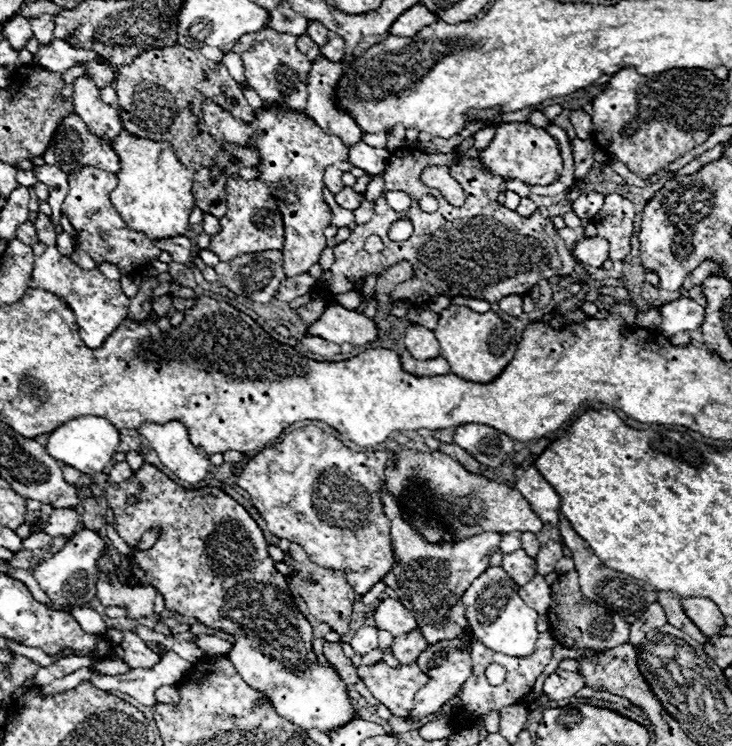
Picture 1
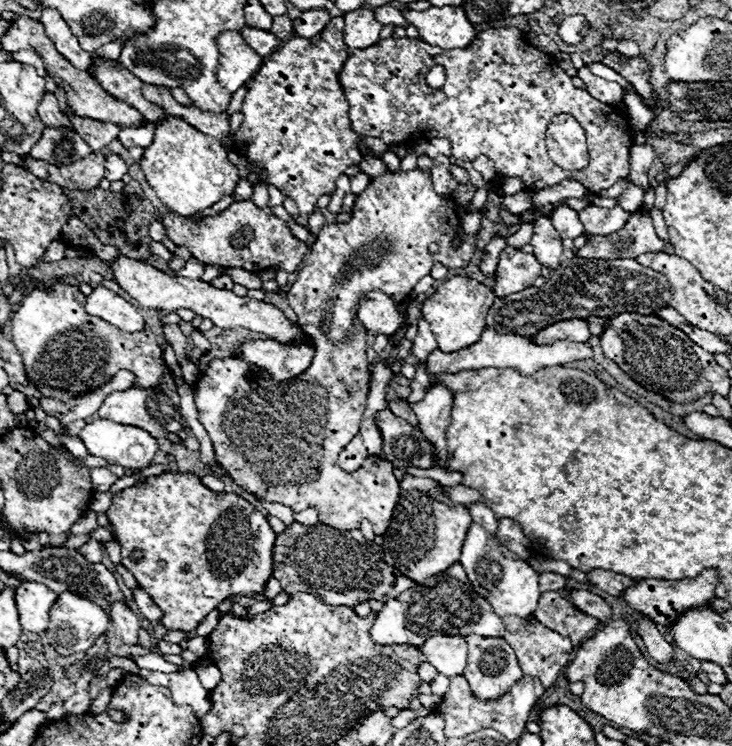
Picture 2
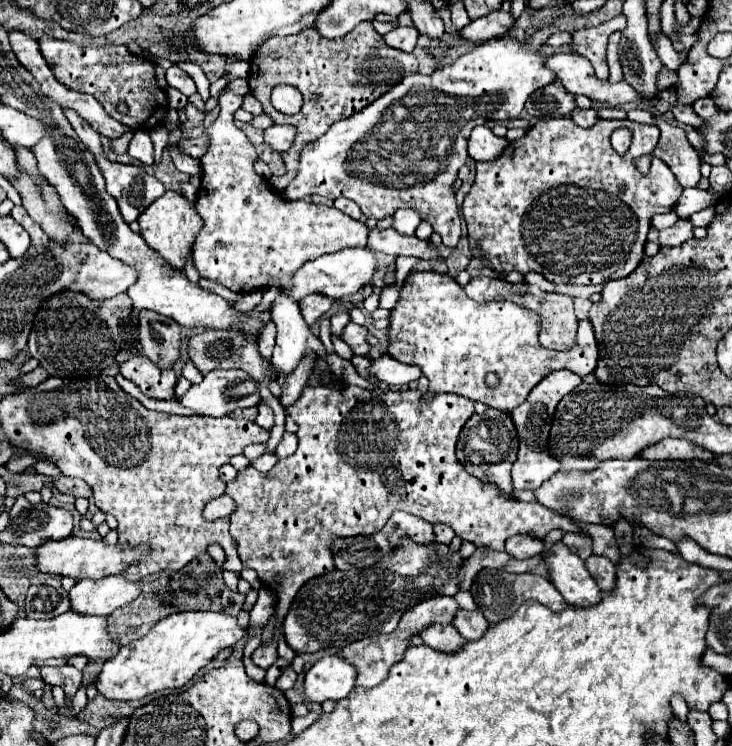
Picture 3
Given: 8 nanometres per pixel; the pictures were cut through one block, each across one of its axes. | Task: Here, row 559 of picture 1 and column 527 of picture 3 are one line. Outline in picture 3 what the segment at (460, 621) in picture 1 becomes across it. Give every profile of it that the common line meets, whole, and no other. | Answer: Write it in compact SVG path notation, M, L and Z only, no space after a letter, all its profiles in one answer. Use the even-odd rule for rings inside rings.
M556 370L554 374L548 374L548 378L544 378L540 384L536 384L532 388L532 392L528 394L528 398L510 412L512 420L516 422L516 430L518 430L518 438L520 438L520 450L518 450L518 460L514 462L512 468L512 486L514 490L536 490L542 486L542 482L546 482L550 476L554 476L560 470L560 464L556 458L552 458L546 450L548 446L548 432L550 432L550 424L552 424L552 416L554 410L558 406L558 402L572 392L578 384L582 384L582 376L572 374L570 370Z

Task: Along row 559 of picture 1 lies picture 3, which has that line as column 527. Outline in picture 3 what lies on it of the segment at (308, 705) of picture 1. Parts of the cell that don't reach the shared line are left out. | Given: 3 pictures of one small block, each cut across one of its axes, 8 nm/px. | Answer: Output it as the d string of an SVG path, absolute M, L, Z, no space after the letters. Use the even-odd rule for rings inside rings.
M572 118L538 120L526 132L526 136L522 136L520 140L510 142L508 148L504 148L504 154L500 154L500 158L496 158L492 162L476 162L476 178L474 178L474 184L472 184L472 188L466 194L464 204L462 204L462 214L464 214L466 226L468 226L470 244L476 244L482 250L482 254L488 258L492 270L496 270L498 274L504 274L504 272L510 272L510 270L516 270L516 272L522 272L522 274L524 272L540 272L546 280L564 282L564 284L606 284L610 280L626 278L630 272L634 272L638 268L640 260L644 258L644 244L646 244L646 236L648 236L648 230L650 230L652 216L674 210L674 206L678 204L678 198L684 190L678 184L672 170L660 158L654 158L654 154L652 154L656 144L658 144L658 136L660 136L660 130L656 126L638 124L638 122L630 122L630 120L598 120L596 126L590 126L590 128L576 126L572 122ZM616 128L630 128L632 130L632 144L630 144L630 148L624 156L620 156L610 146L610 134ZM642 156L650 156L648 174L642 174L636 166L636 160L642 158Z

